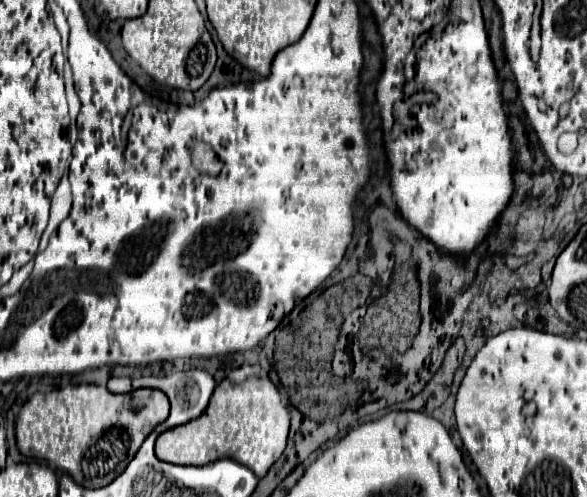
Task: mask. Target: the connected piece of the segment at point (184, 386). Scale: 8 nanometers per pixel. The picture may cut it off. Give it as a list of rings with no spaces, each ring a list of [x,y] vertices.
[[[192,368],[192,370],[186,370],[186,372],[174,372],[170,376],[140,376],[140,378],[110,378],[108,380],[108,390],[110,392],[130,392],[130,390],[136,390],[136,388],[158,388],[162,390],[168,398],[170,398],[170,404],[172,404],[172,410],[170,410],[170,416],[166,418],[166,422],[162,422],[158,428],[174,428],[178,424],[184,424],[184,422],[190,422],[192,418],[198,418],[206,406],[208,406],[208,400],[214,392],[214,378],[212,374],[208,374],[206,370],[198,370],[198,368]]]

